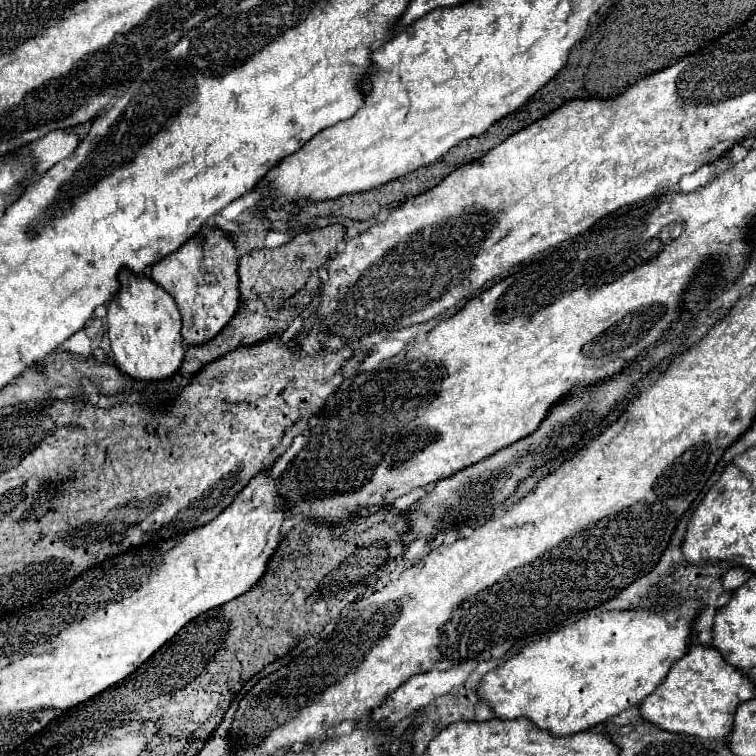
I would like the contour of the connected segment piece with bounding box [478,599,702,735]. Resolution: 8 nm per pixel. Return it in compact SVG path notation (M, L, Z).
M688 599L682 603L682 607L664 613L610 611L584 617L578 623L552 633L550 637L526 645L502 667L486 673L478 685L478 695L496 711L498 719L528 717L540 729L548 729L554 735L572 735L592 729L620 711L640 705L642 699L666 679L672 663L688 653L694 621L700 609L702 603L698 599Z

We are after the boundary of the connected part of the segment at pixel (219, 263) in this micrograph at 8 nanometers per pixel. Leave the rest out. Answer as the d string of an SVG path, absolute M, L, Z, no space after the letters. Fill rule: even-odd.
M217 227L201 229L178 251L174 251L174 255L160 259L152 267L150 275L154 283L174 297L184 319L182 339L188 347L204 345L206 341L214 339L238 311L238 255L234 243Z

